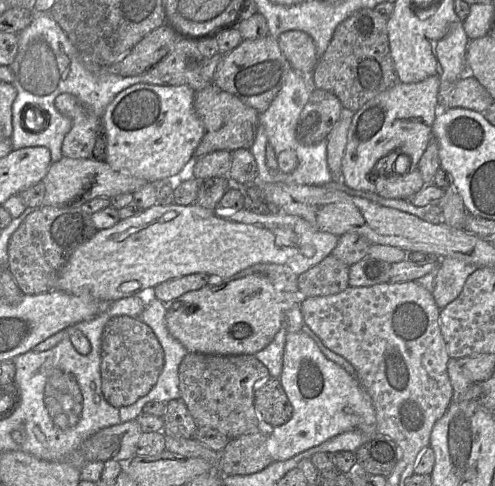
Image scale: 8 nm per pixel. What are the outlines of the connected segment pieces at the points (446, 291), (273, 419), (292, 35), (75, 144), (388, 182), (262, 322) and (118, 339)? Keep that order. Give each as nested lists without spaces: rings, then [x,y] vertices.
[[[452,257],[434,259],[439,265],[434,273],[433,298],[442,309],[459,296],[467,278],[477,267]]]
[[[269,377],[254,390],[254,406],[266,429],[273,429],[289,421],[292,405],[277,378]]]
[[[290,30],[283,32],[277,40],[281,51],[296,72],[313,73],[319,57],[311,36],[303,31]]]
[[[72,94],[58,95],[54,105],[59,113],[68,117],[72,122],[72,127],[62,143],[63,157],[91,159],[96,135],[101,128],[102,120]]]
[[[417,168],[402,175],[380,175],[375,180],[373,176],[374,171],[371,174],[371,184],[375,186],[376,193],[387,199],[407,200],[426,185]]]
[[[254,273],[230,282],[223,281],[219,286],[211,285],[208,283],[198,290],[186,292],[178,297],[174,302],[165,303],[169,305],[169,309],[167,310],[165,316],[167,329],[169,333],[187,349],[188,352],[197,352],[209,355],[254,355],[258,351],[264,349],[274,339],[279,330],[285,326],[286,312],[293,308],[297,303],[301,304],[301,297],[299,294],[293,293],[286,289],[286,280],[286,276],[268,276],[263,273]]]
[[[120,315],[106,324],[101,344],[101,390],[115,408],[126,407],[149,393],[165,361],[163,348],[152,329],[140,318]]]

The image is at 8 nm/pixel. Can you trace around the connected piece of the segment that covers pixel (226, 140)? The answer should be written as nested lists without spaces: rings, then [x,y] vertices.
[[[210,84],[195,93],[194,109],[204,126],[204,136],[194,152],[194,158],[221,150],[229,152],[237,149],[249,150],[253,145],[259,126],[260,113],[234,95]]]

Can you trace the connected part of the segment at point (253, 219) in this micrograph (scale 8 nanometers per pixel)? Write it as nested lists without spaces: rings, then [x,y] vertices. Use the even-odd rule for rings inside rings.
[[[197,204],[155,205],[114,226],[97,230],[69,256],[57,278],[57,289],[79,295],[89,293],[101,301],[143,296],[144,290],[193,273],[221,278],[258,263],[288,266],[300,275],[329,256],[339,236],[320,231],[301,217],[279,212],[260,215],[242,209],[228,213]]]

